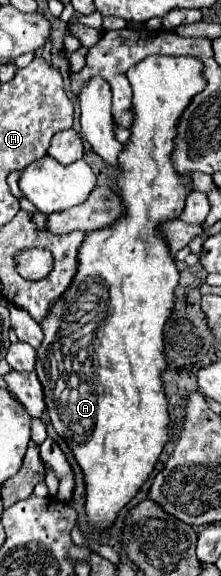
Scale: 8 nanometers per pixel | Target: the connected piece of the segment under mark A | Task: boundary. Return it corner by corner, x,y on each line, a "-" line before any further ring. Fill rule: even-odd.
151,55
147,59
143,59
141,63
137,63
135,67
131,67
127,71
127,79
131,83
131,89
133,89
133,121
131,121
131,137
129,141
123,145
123,151
119,153
117,157
117,163
121,165
119,167
119,175
117,175
117,195
121,197
121,203
123,203
123,215
109,227
103,227
103,229
97,229
97,231
91,231
91,233
85,233
85,241
81,243
79,251
77,251
77,273
71,281
71,285
65,289
65,293
61,295
59,301
53,303
53,307
49,307
49,315
39,323
41,329
43,329
43,341
41,345
35,349
37,353
37,361
35,361
35,373
43,385
43,393
45,393
45,405
47,405
47,413
49,413
49,419
51,419
51,425
53,429
57,431
57,435
61,435
67,445
71,447
73,451
73,457
77,461
77,465
81,467
83,471
83,479
85,479
85,515
87,515
87,523
91,527
95,527
99,533
103,533
105,529
109,529
119,511
137,495
137,491
143,487
143,483
147,481
147,477
153,473
157,461
159,461
159,455
165,447
165,443
169,441
169,409
167,409
167,395
165,395
165,389
163,389
163,371
167,367
167,357
165,357
165,343
163,343
163,329
175,309
175,287
179,283
179,271
177,271
177,263
175,263
175,257
171,255
169,251
169,245
165,241
165,235
161,233
161,225
165,221
175,221
179,219
179,215
183,213
185,209
185,199
187,195
193,191
193,185
189,185
191,177
189,175
181,175
175,171
173,163
171,163
171,153
175,149
175,129
177,129
177,123
183,115
183,109
191,103
191,99
205,89
205,77
203,77
203,63
197,59
197,57
169,57
169,55

